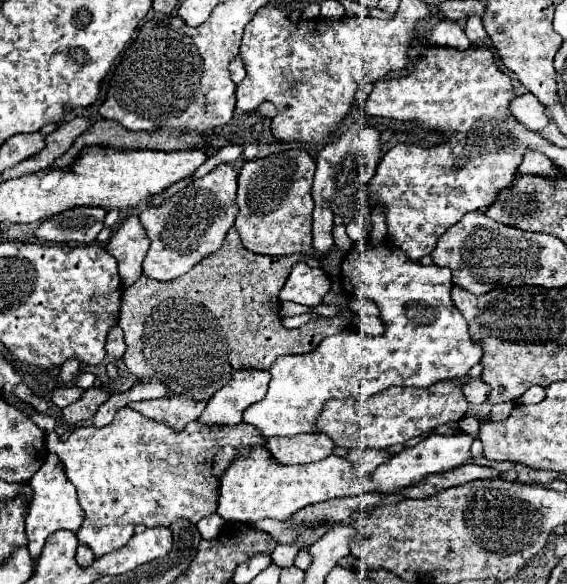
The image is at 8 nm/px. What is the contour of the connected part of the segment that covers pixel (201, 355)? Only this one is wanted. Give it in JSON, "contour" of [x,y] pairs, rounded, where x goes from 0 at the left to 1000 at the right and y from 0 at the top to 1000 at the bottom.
{"contour":[[[406,390],[392,421],[325,473],[279,483],[250,469],[233,490],[215,497],[219,517],[212,514],[208,545],[222,586],[215,620],[247,651],[275,647],[307,675],[370,685],[416,634],[473,634],[497,606],[550,603],[571,579],[596,572],[624,538],[614,531],[589,545],[564,541],[522,565],[504,565],[494,555],[487,538],[494,527],[490,500],[515,455],[533,442],[547,457],[564,457],[561,443],[538,435],[497,442],[444,435],[427,421],[420,397]]]}

